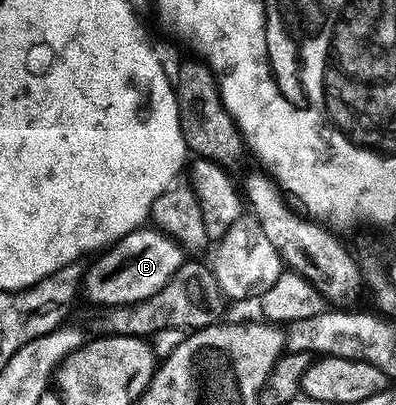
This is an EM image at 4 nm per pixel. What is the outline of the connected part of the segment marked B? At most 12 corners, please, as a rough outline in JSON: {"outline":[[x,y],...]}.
{"outline":[[156,229],[127,233],[83,271],[97,307],[143,301],[185,262]]}

